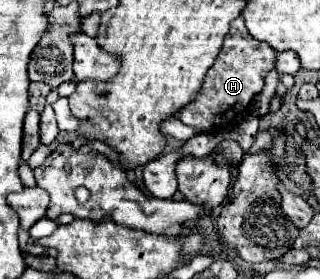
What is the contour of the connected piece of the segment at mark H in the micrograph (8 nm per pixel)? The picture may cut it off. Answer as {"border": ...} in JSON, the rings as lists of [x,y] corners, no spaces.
{"border":[[[236,17],[232,21],[232,27],[226,35],[224,47],[216,59],[216,63],[210,67],[202,89],[198,91],[196,101],[186,105],[186,109],[180,111],[180,121],[188,127],[194,127],[198,133],[212,131],[220,127],[220,117],[236,117],[238,113],[246,111],[254,95],[258,95],[264,87],[264,77],[268,71],[276,67],[276,51],[270,49],[270,45],[256,41],[244,25],[242,17]]]}

